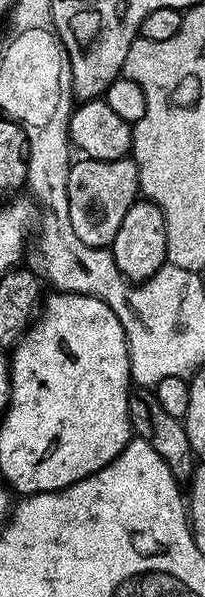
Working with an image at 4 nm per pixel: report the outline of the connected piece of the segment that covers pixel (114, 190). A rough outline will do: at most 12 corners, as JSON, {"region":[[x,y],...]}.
{"region":[[74,160],[67,200],[75,235],[112,246],[139,197],[137,165]]}

